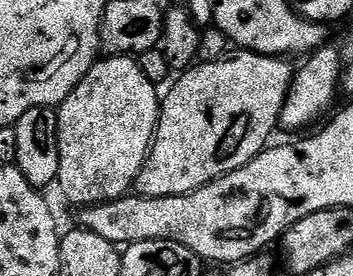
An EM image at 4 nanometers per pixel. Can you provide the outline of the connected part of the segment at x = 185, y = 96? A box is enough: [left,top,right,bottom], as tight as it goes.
[134,50,293,198]

